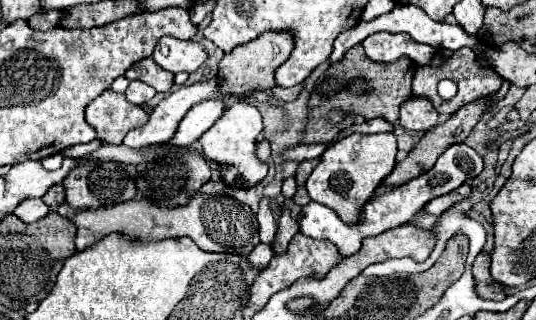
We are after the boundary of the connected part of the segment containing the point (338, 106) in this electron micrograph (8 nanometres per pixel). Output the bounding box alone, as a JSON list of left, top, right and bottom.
[303,44,415,144]

